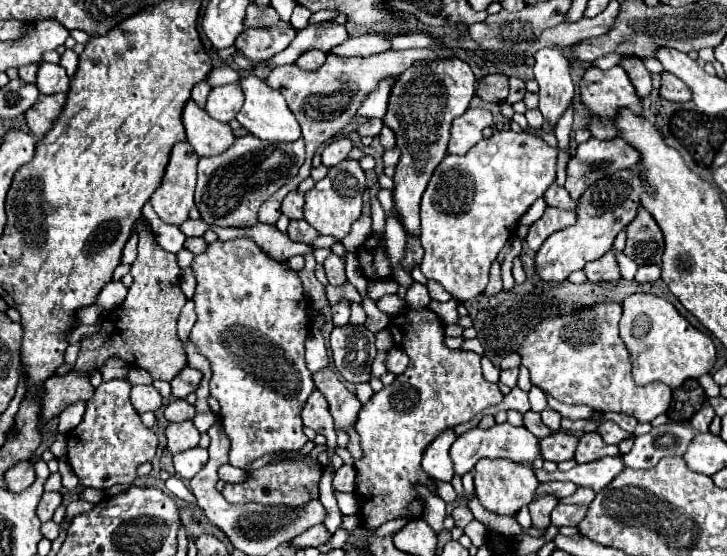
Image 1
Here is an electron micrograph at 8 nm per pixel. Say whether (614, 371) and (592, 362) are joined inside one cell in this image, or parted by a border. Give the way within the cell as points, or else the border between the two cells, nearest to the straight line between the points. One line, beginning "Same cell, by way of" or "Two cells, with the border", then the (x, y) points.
Same cell, by way of (602, 370)

